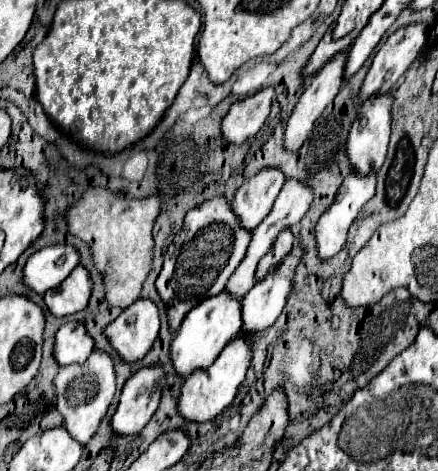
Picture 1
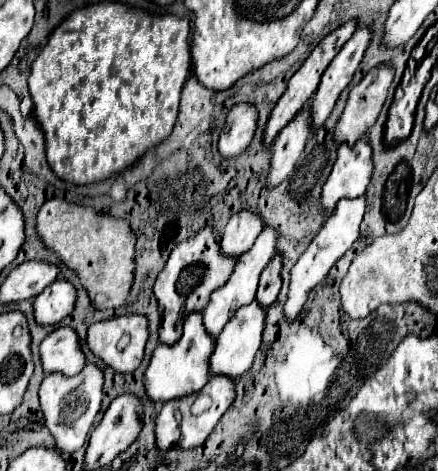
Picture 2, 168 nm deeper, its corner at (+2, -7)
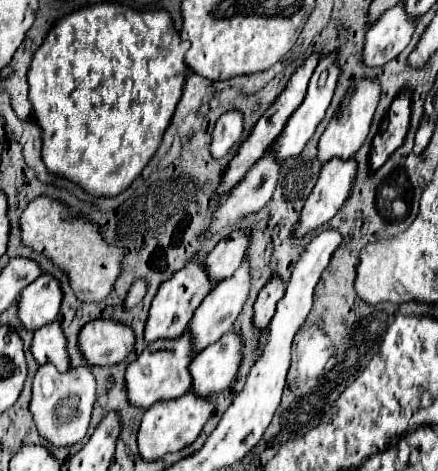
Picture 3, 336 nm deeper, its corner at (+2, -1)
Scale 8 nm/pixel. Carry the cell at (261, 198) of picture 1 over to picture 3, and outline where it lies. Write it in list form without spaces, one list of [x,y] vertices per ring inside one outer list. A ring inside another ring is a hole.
[[[232,232],[228,238],[222,238],[216,248],[206,256],[204,268],[212,284],[218,284],[230,278],[244,260],[248,240],[242,232]]]

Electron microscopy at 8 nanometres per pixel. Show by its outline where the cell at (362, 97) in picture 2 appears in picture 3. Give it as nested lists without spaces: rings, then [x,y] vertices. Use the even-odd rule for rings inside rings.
[[[356,80],[354,82],[354,86],[348,90],[346,98],[342,100],[342,104],[338,108],[338,114],[332,116],[332,120],[328,122],[326,130],[320,136],[320,142],[318,142],[320,162],[328,162],[332,158],[348,160],[358,152],[358,148],[364,144],[364,140],[368,136],[370,122],[372,122],[376,106],[378,106],[378,98],[380,98],[380,84],[376,80],[374,82],[372,80]]]

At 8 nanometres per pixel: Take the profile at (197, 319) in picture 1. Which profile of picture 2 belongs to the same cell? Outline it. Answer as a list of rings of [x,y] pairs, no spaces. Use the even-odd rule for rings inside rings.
[[[192,312],[190,316],[186,316],[180,340],[174,346],[158,344],[158,348],[154,350],[150,366],[144,374],[144,386],[148,396],[154,402],[168,402],[190,392],[198,392],[210,378],[210,352],[214,352],[214,344],[216,340],[206,332],[202,324],[202,312]]]

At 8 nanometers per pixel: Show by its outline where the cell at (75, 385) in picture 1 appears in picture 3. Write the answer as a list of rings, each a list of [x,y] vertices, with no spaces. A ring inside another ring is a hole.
[[[40,366],[32,380],[32,400],[30,412],[34,424],[42,438],[54,446],[72,446],[82,442],[92,418],[92,406],[96,400],[96,382],[88,366],[72,368],[68,372],[58,372],[54,366]]]

